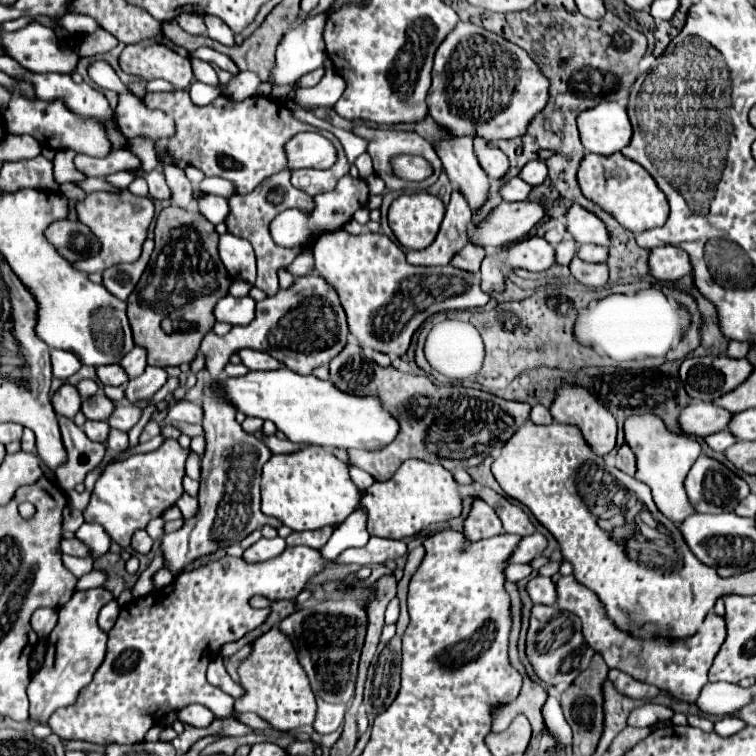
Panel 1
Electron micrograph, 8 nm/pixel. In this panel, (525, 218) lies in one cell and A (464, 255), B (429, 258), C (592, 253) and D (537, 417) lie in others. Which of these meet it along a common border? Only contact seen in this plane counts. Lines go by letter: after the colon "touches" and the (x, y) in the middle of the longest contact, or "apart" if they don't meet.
A: touches (476, 245)
B: touches (467, 231)
C: apart
D: apart

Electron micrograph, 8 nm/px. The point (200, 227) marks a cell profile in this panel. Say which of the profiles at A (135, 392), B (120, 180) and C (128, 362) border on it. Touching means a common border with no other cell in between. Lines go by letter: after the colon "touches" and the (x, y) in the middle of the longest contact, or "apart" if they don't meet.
A: touches (157, 366)
B: apart
C: touches (145, 352)

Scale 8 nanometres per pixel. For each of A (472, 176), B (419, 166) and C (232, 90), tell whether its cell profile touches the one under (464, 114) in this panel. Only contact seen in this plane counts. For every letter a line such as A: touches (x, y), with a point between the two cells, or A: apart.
A: touches (462, 135)
B: apart
C: apart

